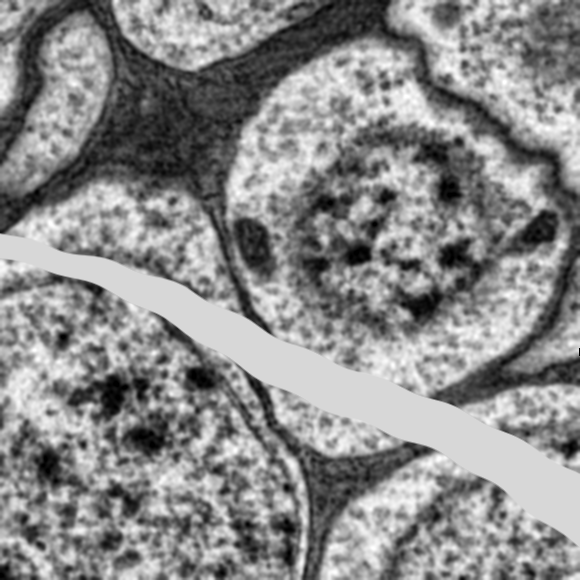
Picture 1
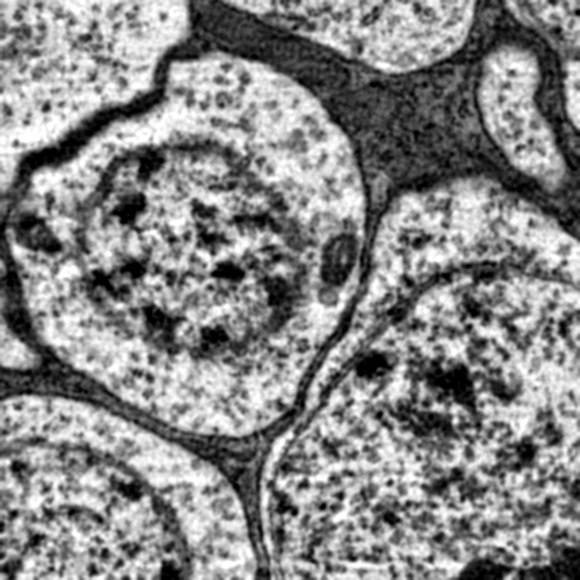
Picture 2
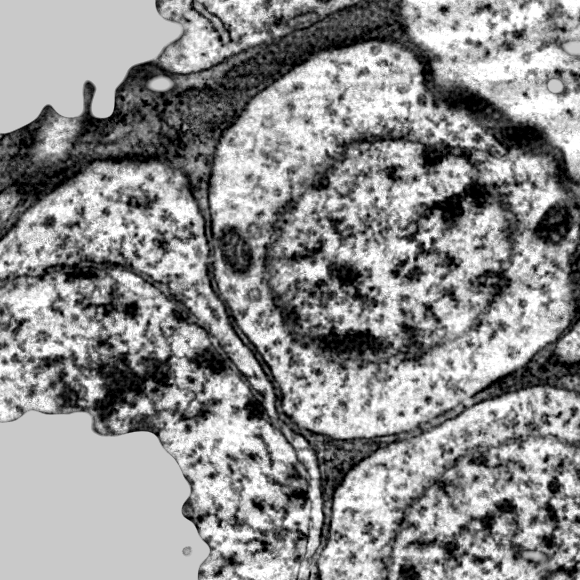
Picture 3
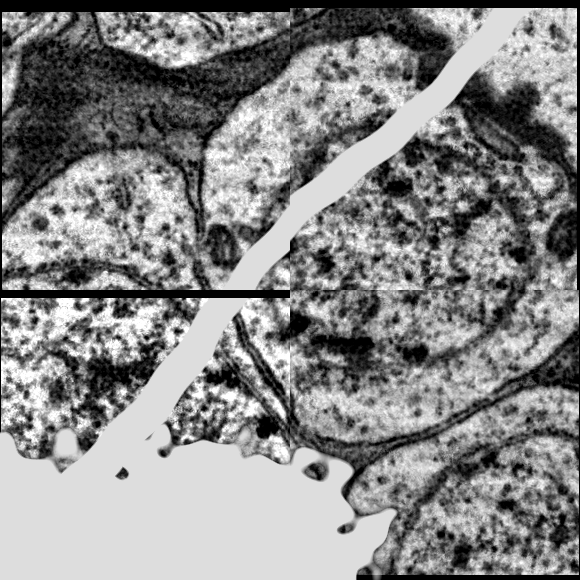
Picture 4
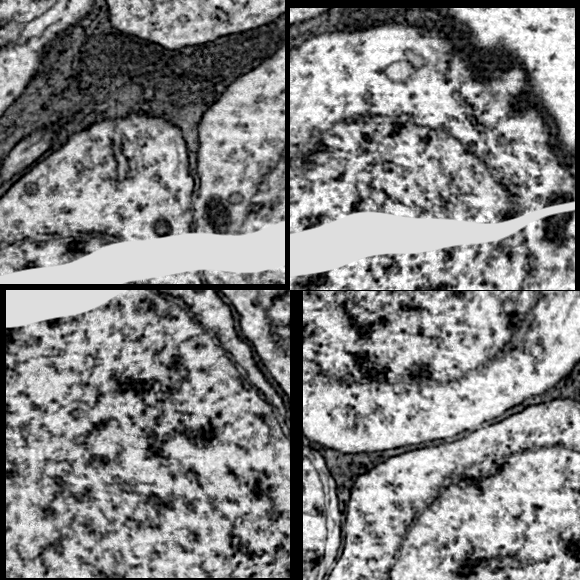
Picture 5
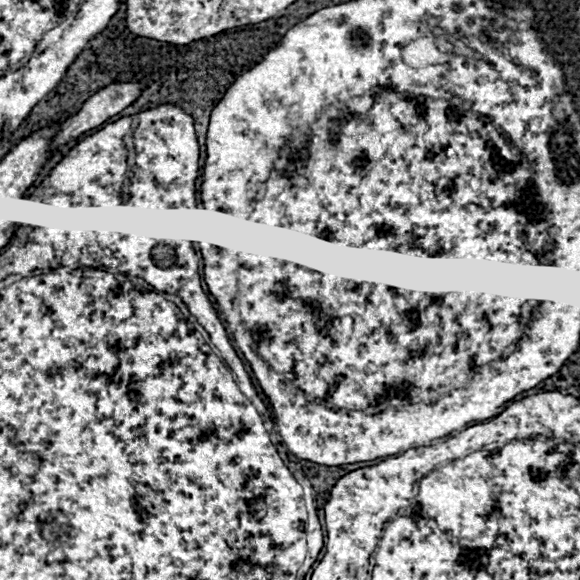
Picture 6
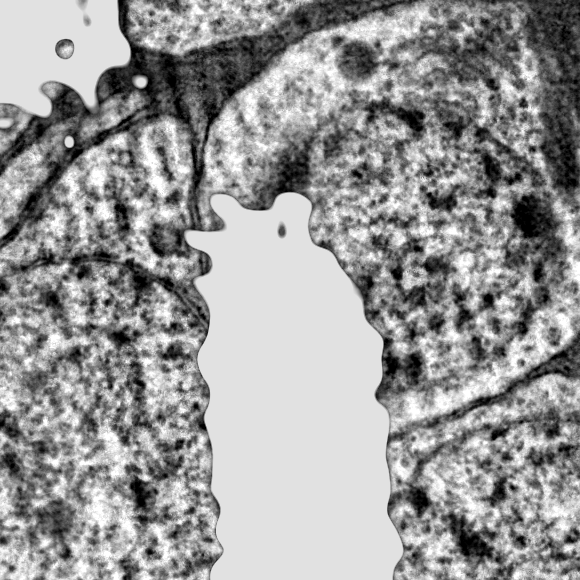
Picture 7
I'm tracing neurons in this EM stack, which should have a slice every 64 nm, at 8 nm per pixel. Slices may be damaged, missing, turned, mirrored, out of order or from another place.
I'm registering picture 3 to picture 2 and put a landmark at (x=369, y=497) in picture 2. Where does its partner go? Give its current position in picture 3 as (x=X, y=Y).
(x=210, y=497)

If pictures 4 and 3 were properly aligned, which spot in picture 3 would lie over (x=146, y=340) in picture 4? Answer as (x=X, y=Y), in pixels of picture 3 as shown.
(x=157, y=343)

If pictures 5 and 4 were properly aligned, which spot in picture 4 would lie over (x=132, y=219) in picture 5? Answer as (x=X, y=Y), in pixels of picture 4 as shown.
(x=133, y=247)

